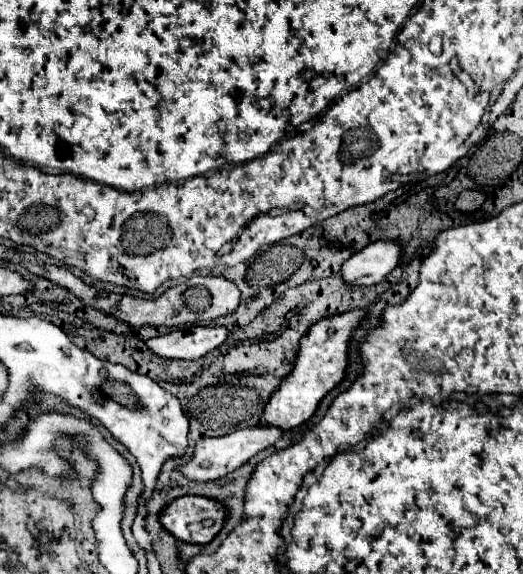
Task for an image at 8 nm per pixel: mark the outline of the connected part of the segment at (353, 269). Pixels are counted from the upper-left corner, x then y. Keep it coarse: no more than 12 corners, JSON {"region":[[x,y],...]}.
{"region":[[373,241],[345,261],[353,285],[375,285],[399,265],[399,241]]}

